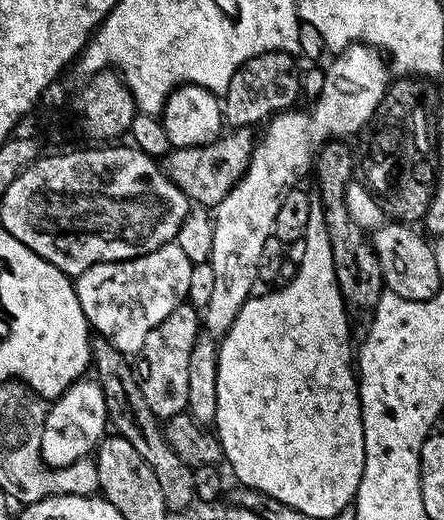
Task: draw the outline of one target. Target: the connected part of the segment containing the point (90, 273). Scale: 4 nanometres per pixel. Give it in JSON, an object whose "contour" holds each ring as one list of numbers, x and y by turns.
{"contour":[[172,242,132,260,94,264,74,281,75,293,88,325,115,351,131,358,143,348,149,330,186,301,192,267,181,246]]}

